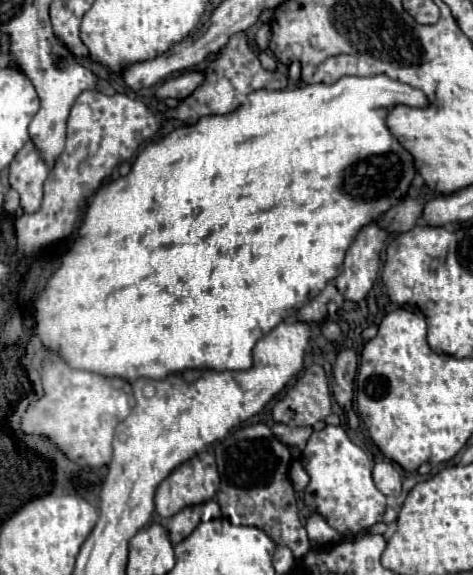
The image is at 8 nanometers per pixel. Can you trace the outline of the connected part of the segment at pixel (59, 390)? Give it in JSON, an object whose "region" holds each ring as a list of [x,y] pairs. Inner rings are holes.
{"region":[[[52,353],[44,361],[42,383],[46,393],[42,399],[28,405],[28,411],[22,417],[22,433],[46,433],[66,453],[66,457],[78,465],[88,465],[88,467],[108,465],[112,459],[114,429],[118,423],[122,423],[130,415],[130,409],[132,409],[130,401],[134,401],[134,397],[132,397],[130,383],[120,377],[102,377],[96,373],[70,369],[58,355],[52,355]]]}

